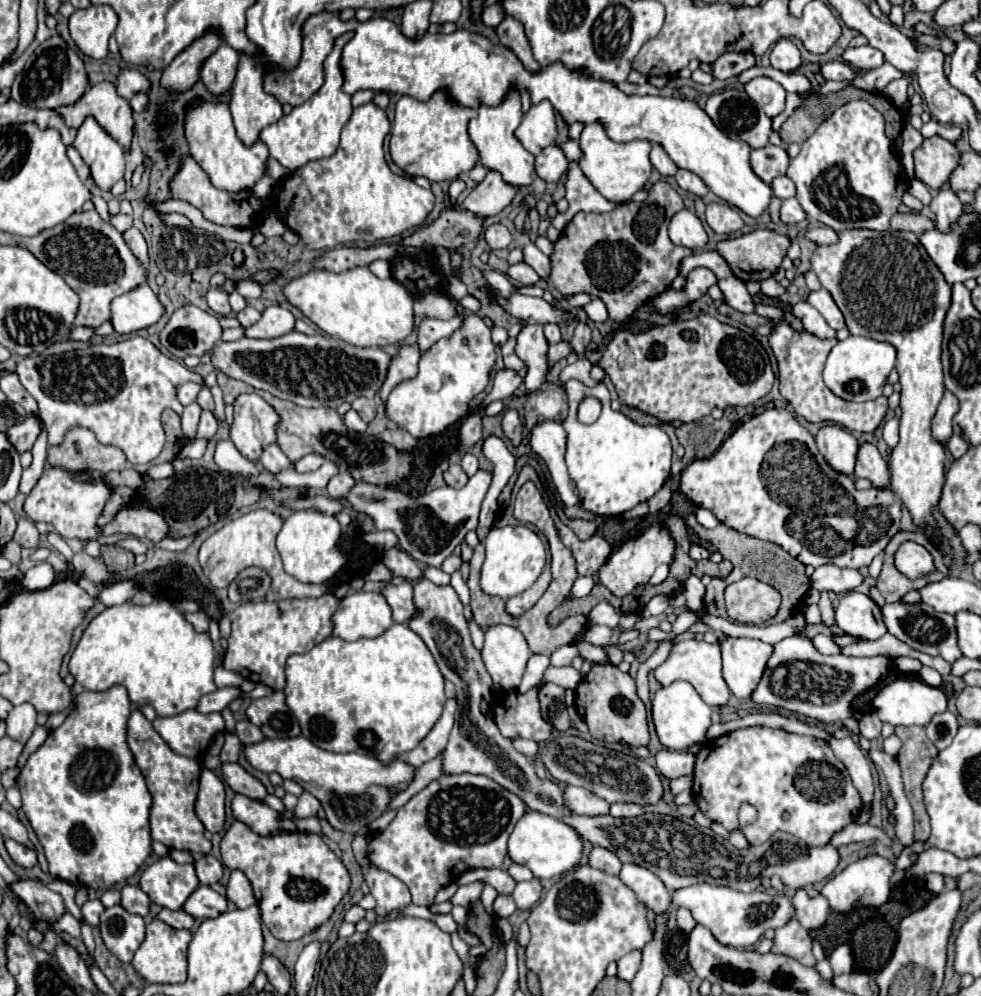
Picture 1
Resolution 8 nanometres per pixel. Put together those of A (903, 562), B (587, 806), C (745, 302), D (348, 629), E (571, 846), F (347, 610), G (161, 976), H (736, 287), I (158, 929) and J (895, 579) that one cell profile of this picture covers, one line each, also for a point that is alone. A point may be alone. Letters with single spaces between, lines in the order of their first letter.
A
B
C H
D F
E
G I
J

